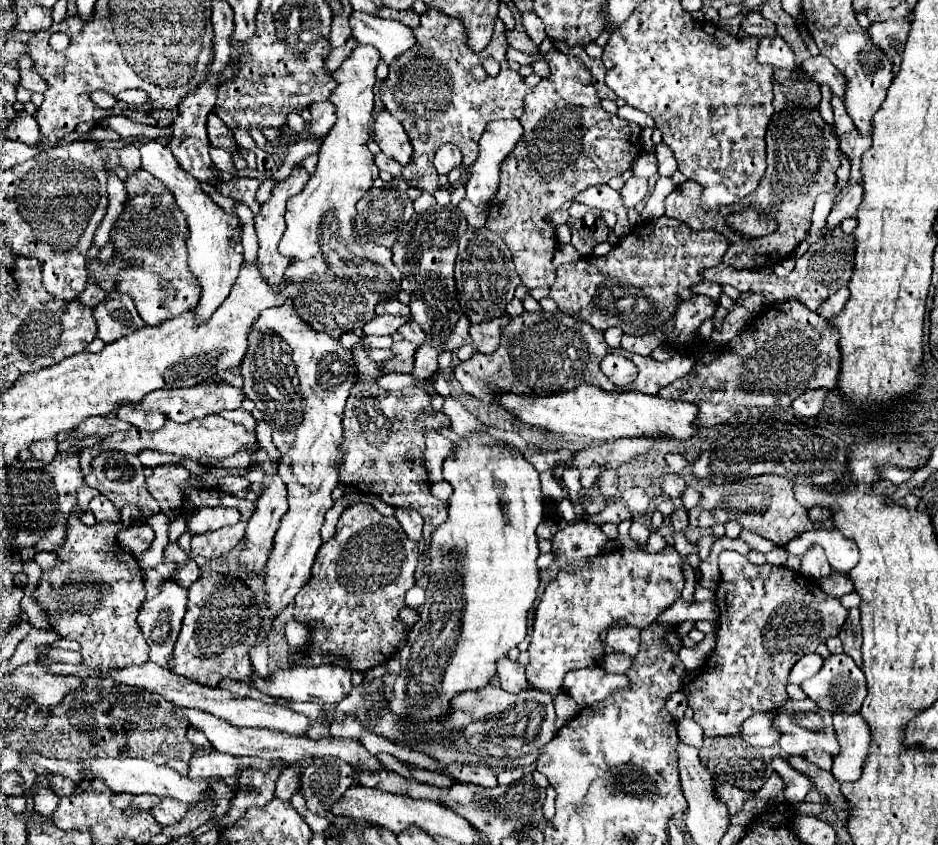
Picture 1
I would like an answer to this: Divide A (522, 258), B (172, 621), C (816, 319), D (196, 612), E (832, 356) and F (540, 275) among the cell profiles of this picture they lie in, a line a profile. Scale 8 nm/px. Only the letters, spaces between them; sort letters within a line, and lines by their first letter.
A F
B
C E
D

